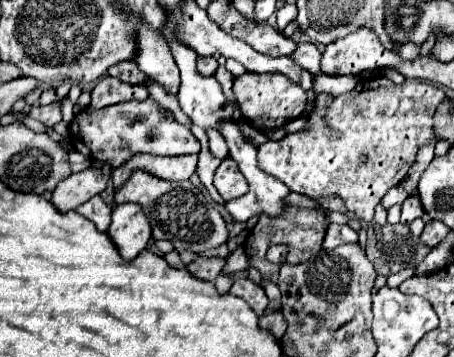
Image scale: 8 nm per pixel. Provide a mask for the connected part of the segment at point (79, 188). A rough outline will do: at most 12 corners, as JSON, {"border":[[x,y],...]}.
{"border":[[89,167],[55,187],[57,211],[73,211],[105,189],[111,167]]}

